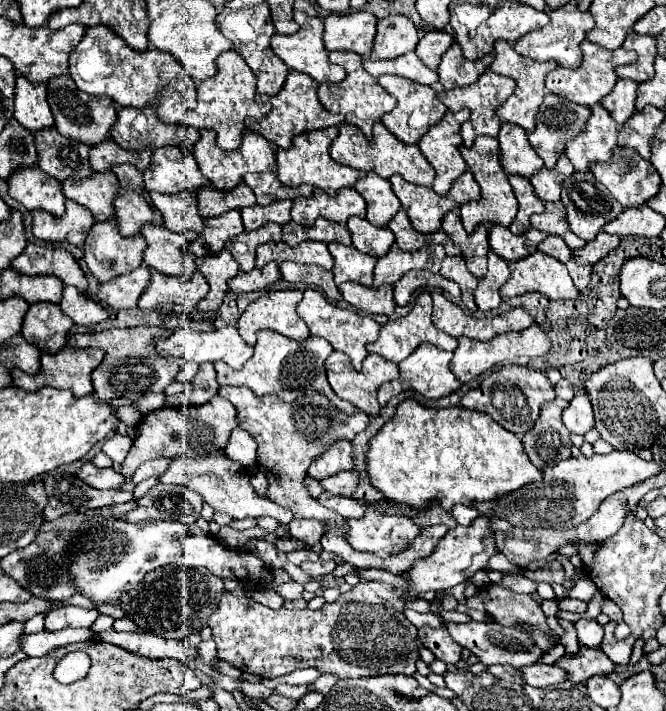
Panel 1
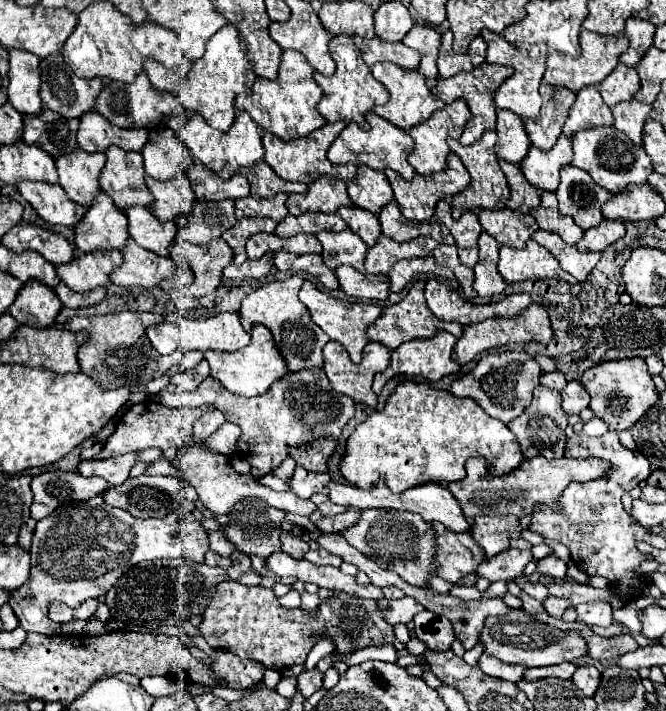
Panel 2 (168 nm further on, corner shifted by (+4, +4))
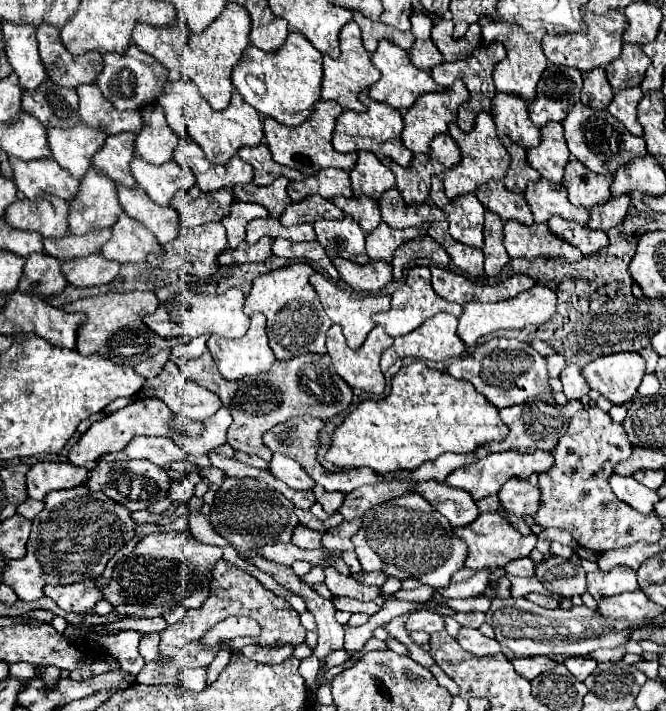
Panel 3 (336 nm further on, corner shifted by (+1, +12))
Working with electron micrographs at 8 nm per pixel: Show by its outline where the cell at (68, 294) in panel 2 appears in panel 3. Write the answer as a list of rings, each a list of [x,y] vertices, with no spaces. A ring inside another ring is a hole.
[[[87,256],[87,260],[67,260],[61,264],[61,272],[67,282],[77,288],[109,284],[119,274],[121,264],[103,260],[103,256]]]

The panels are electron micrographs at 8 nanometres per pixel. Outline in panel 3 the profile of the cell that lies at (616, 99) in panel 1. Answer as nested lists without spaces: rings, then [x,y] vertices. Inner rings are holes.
[[[623,44],[623,52],[619,60],[607,64],[605,74],[613,90],[625,90],[639,86],[647,68],[649,68],[649,58],[643,54],[641,46]]]

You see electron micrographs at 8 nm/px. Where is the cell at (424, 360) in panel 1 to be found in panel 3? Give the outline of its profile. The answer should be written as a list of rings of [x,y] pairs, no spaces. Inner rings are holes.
[[[437,314],[431,320],[427,320],[423,326],[419,326],[415,332],[397,336],[393,344],[383,352],[381,356],[381,370],[385,372],[391,364],[403,358],[419,358],[419,360],[431,360],[431,362],[445,362],[449,358],[461,358],[465,356],[467,348],[463,348],[463,342],[457,336],[457,318],[451,314]]]

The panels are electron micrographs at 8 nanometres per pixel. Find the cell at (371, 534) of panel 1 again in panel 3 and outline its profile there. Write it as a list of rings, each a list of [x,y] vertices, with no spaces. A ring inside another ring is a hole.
[[[415,494],[397,496],[397,498],[391,498],[383,504],[377,504],[375,508],[371,508],[371,512],[367,512],[367,516],[363,516],[359,532],[351,540],[353,540],[355,554],[361,562],[363,572],[381,570],[399,580],[417,578],[423,584],[433,586],[433,588],[447,588],[451,576],[463,566],[463,560],[465,560],[465,544],[455,536],[455,532],[451,536],[451,524],[447,522],[447,518],[441,516],[439,512],[435,512],[431,506],[427,506],[427,500],[423,500],[421,496],[415,496]]]

